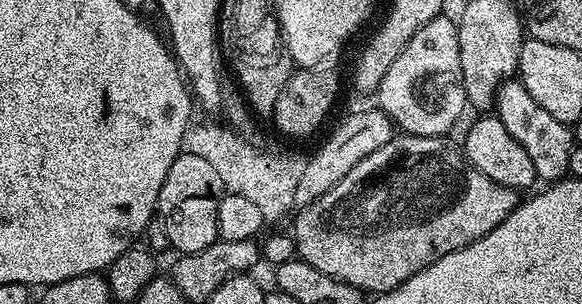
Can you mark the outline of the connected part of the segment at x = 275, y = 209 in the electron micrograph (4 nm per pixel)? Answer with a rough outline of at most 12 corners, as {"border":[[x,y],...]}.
{"border":[[192,122],[182,153],[216,168],[226,192],[265,219],[294,208],[308,156],[247,144]]}

